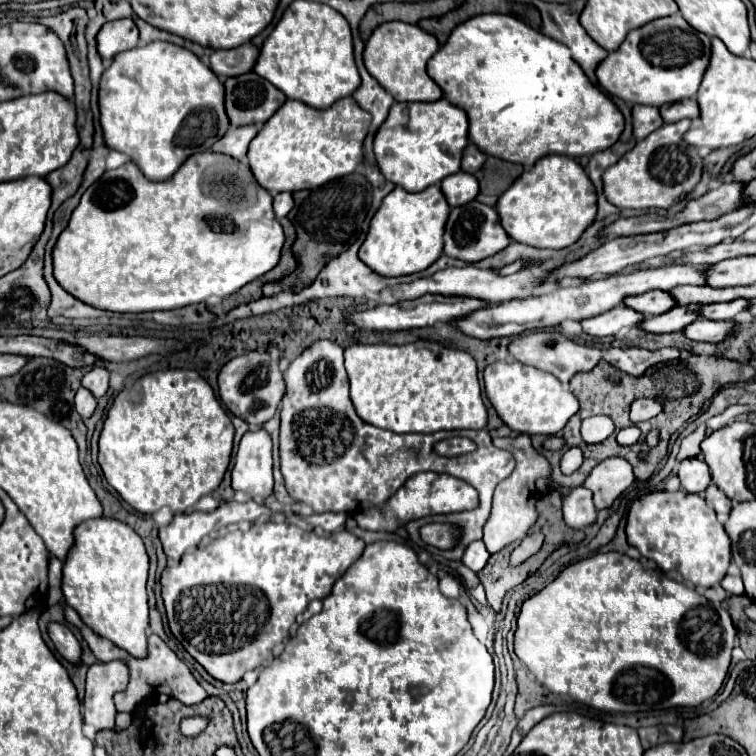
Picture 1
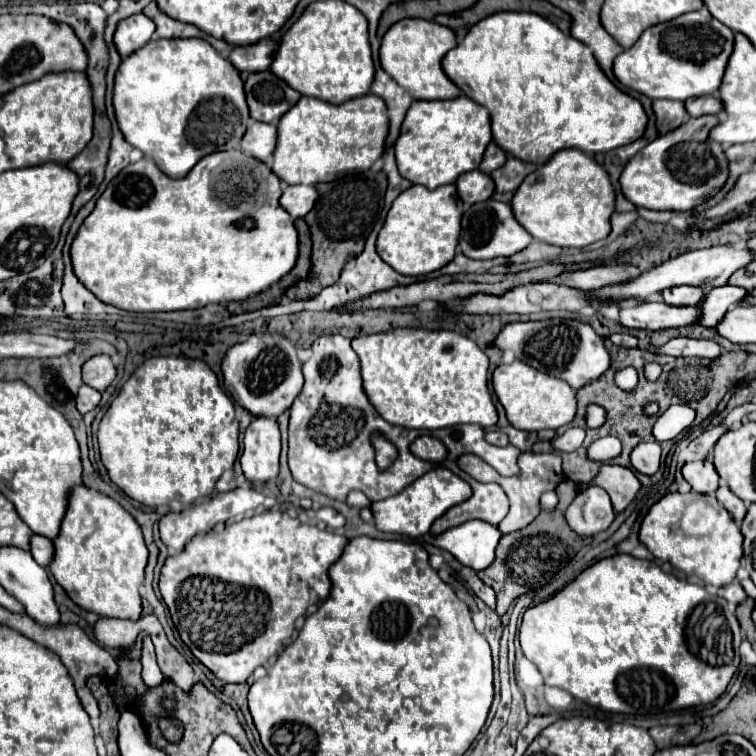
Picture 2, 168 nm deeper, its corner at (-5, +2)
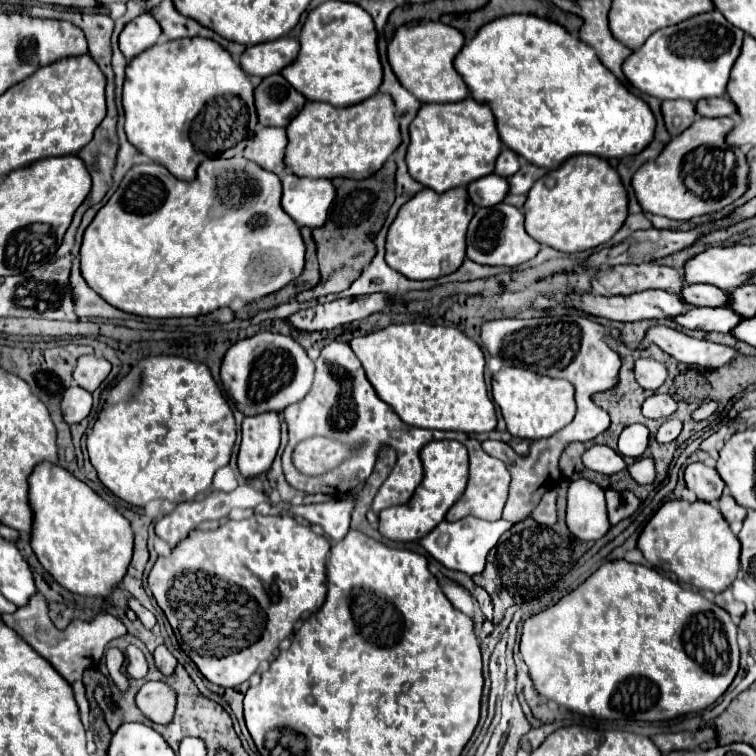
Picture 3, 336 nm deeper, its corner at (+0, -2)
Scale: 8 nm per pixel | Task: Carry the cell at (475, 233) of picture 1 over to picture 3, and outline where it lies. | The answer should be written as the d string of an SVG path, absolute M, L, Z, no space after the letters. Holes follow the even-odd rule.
M497 204L491 208L479 208L473 216L467 232L467 258L477 264L487 266L519 266L535 258L541 250L541 244L525 232L525 216L519 208L511 204Z

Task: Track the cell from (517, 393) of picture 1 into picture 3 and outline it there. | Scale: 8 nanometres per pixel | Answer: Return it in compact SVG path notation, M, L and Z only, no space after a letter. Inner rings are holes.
M504 366L493 376L491 388L493 400L499 404L511 436L527 440L549 438L561 428L565 428L575 416L575 388L567 380L541 376L517 366Z

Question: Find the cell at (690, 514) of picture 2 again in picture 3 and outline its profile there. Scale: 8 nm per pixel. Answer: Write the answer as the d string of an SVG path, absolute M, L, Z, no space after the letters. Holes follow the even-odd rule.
M665 502L643 528L637 546L645 560L655 568L673 572L679 582L693 584L699 590L711 590L719 594L733 584L739 572L739 540L731 532L719 508L707 502Z

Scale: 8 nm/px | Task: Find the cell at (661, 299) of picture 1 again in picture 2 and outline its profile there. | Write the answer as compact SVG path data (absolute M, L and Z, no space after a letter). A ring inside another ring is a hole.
M678 286L678 288L664 290L660 296L666 304L672 306L696 306L702 300L704 290L696 286Z

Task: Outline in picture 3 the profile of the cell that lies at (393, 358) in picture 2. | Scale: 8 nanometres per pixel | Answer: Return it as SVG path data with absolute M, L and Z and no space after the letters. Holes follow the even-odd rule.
M423 322L391 324L367 336L353 338L353 352L361 360L377 396L383 402L387 402L405 424L417 428L431 428L431 430L457 430L467 434L491 432L497 426L495 406L487 394L487 386L483 378L483 370L485 370L483 350L457 328L431 326Z

